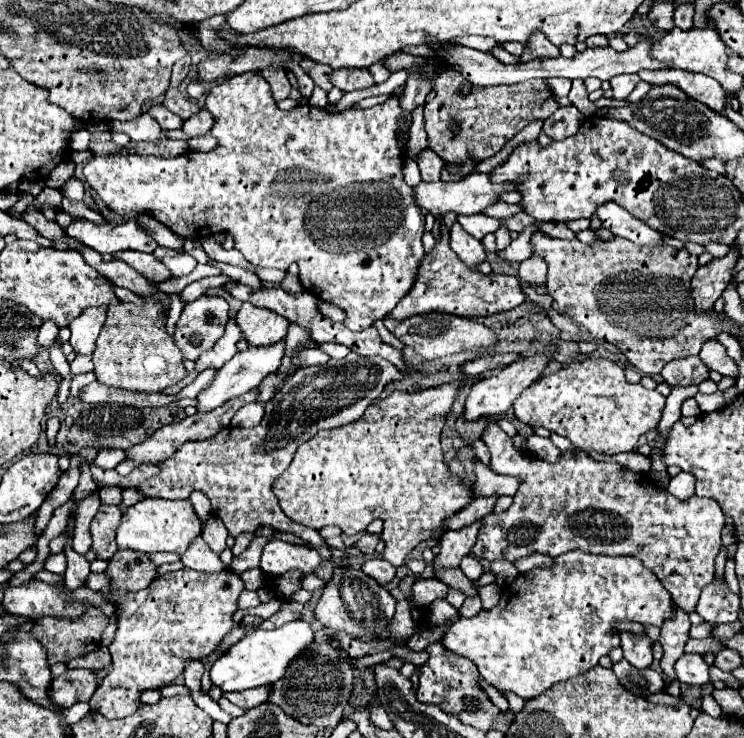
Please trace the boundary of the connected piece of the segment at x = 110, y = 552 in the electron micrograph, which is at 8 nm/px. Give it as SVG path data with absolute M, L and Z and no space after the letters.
M102 504L98 508L98 514L92 518L90 524L92 550L96 552L96 558L110 560L118 550L116 528L120 524L120 518L122 518L122 512L118 506Z

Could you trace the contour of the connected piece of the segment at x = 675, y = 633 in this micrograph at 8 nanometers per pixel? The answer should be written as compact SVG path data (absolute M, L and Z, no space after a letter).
M674 604L672 618L668 618L668 622L664 622L662 632L660 632L660 644L664 648L664 656L662 656L660 666L666 674L666 684L676 680L674 662L684 654L684 644L688 640L688 632L690 632L688 614Z

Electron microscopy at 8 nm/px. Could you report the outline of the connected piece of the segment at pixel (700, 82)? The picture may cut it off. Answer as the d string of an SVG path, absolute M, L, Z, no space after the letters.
M640 70L638 76L654 86L664 86L664 84L672 84L678 86L680 90L684 90L690 98L706 104L708 108L716 110L722 114L724 108L724 88L714 80L708 78L704 74L692 74L686 70Z

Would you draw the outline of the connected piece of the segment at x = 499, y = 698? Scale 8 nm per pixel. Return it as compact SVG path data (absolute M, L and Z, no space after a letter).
M480 678L480 684L484 686L484 690L488 692L488 696L490 696L490 700L502 710L502 712L508 712L508 700L504 698L504 694L500 694L492 684L488 684L484 678Z

